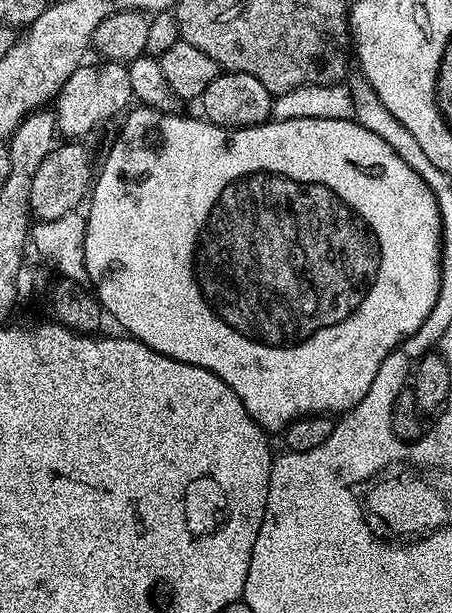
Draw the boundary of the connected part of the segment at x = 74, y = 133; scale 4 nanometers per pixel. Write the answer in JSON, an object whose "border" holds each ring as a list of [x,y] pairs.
{"border":[[[102,60],[99,63],[88,62],[72,72],[54,99],[57,131],[67,139],[84,138],[80,136],[86,135],[98,123],[110,119],[118,112],[123,113],[133,101],[127,65],[121,61]]]}

